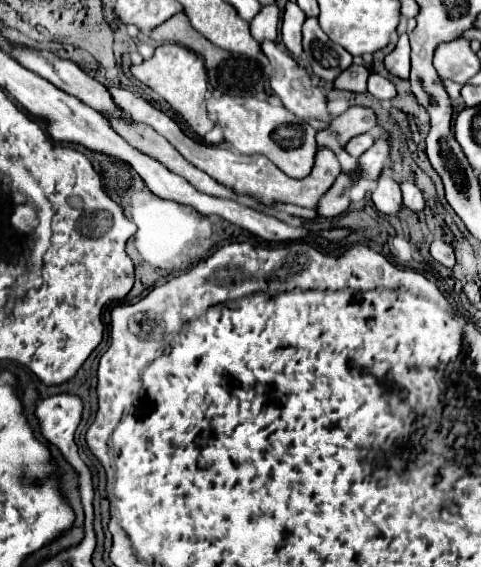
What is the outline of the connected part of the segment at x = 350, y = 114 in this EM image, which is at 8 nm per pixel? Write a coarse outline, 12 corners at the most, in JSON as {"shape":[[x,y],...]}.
{"shape":[[354,105],[316,135],[334,153],[378,127],[372,109]]}

